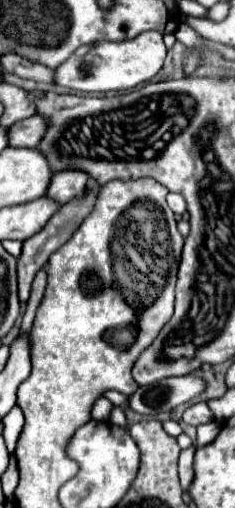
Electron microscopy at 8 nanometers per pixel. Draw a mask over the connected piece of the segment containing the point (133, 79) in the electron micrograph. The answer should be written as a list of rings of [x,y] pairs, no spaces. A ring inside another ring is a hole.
[[[149,31],[141,33],[131,41],[121,43],[93,43],[79,47],[63,65],[57,67],[57,85],[85,91],[85,93],[107,93],[107,91],[127,91],[137,87],[139,83],[147,83],[157,71],[163,67],[167,47],[163,43],[163,35]]]

